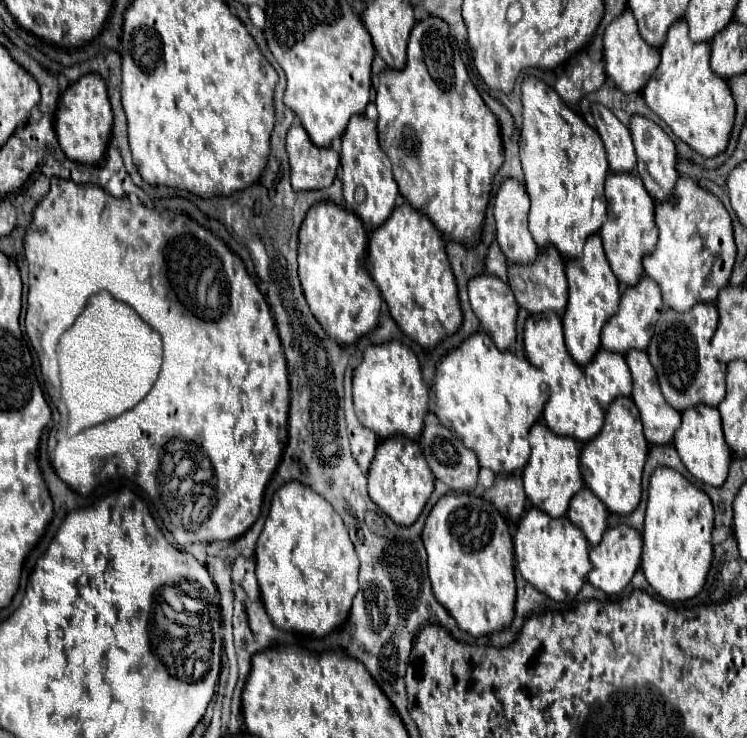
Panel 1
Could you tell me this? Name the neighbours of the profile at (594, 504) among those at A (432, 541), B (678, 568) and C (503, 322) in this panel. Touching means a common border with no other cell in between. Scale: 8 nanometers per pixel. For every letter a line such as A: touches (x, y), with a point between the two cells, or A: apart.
A: apart
B: apart
C: apart

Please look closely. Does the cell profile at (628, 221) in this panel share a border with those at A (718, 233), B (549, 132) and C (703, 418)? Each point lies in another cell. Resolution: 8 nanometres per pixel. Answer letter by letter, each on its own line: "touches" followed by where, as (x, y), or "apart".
A: touches (656, 242)
B: touches (605, 200)
C: apart

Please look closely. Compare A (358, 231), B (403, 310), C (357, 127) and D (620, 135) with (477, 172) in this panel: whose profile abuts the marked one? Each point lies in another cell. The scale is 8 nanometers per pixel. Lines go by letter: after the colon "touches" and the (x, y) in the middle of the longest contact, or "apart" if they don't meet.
A: apart
B: touches (426, 216)
C: touches (388, 158)
D: apart

